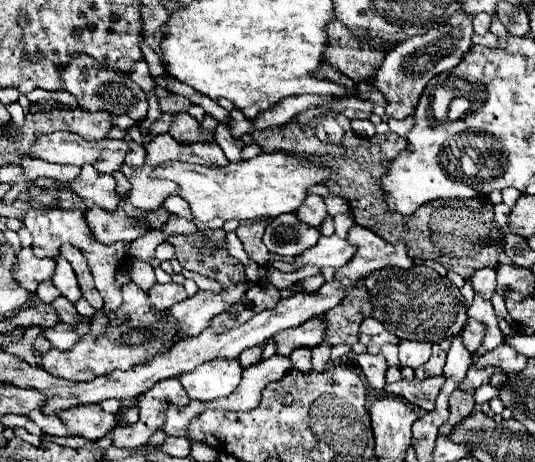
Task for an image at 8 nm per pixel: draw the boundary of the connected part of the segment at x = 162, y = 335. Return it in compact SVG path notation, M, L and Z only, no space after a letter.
M129 282L123 286L123 306L115 314L111 314L111 322L103 312L97 312L91 318L89 336L83 336L81 340L77 340L77 344L67 352L59 352L51 348L47 354L41 356L43 370L47 370L53 376L61 374L71 382L87 382L97 378L99 374L109 374L111 370L129 370L133 366L139 366L149 358L153 358L153 354L169 352L175 344L171 340L177 338L177 334L181 334L181 328L177 326L177 322L173 318L165 320L163 312L157 312L155 308L149 306L147 292L143 292L137 284Z

